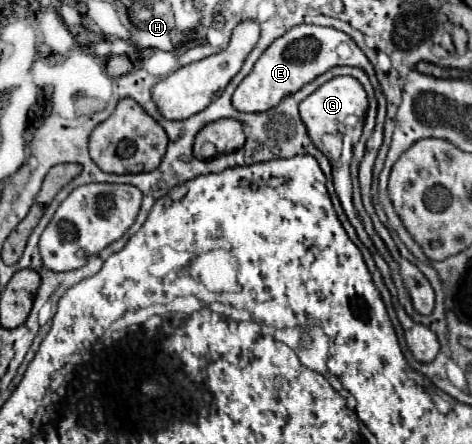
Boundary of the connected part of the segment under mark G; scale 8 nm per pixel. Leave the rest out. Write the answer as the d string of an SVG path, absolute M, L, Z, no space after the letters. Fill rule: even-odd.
M335 77L335 79L327 81L315 93L311 93L305 101L301 101L301 105L299 105L301 121L305 123L307 133L309 133L311 141L313 141L313 145L321 153L331 155L327 151L327 145L325 145L325 135L341 135L341 151L339 151L337 157L333 157L333 163L331 163L331 167L333 167L333 185L335 185L335 191L339 195L339 201L341 201L341 205L343 205L343 209L345 209L351 225L357 231L357 237L371 251L371 249L375 249L375 245L371 243L371 239L367 237L367 233L363 229L363 223L355 215L355 207L353 207L353 201L351 201L351 175L349 175L349 163L351 163L351 155L353 155L353 145L361 137L365 113L367 113L367 95L365 95L361 83L357 79L353 79L353 77ZM347 121L349 121L349 129L345 125Z

